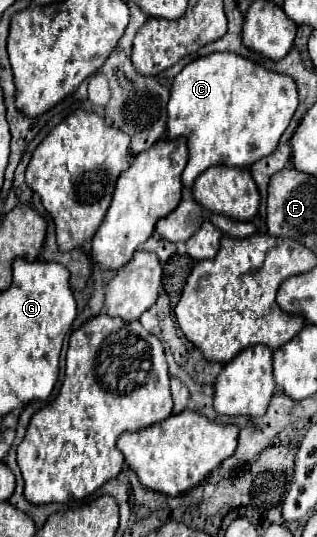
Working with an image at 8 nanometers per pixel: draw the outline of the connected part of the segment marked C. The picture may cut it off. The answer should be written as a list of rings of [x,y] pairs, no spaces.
[[[212,53],[190,61],[174,79],[172,93],[168,101],[168,123],[166,133],[170,139],[184,137],[188,143],[188,167],[182,173],[184,189],[192,189],[196,177],[214,165],[230,167],[250,167],[258,157],[272,153],[286,131],[294,111],[298,107],[298,91],[290,77],[264,69],[262,65],[232,55],[232,53]]]

